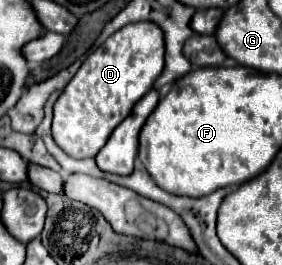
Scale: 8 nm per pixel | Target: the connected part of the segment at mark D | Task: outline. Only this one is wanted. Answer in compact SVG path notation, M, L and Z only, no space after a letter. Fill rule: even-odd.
M138 21L124 25L120 31L110 35L78 69L78 73L72 77L72 81L66 85L64 93L58 97L54 105L54 121L52 121L52 135L54 141L68 151L68 155L76 159L96 157L96 153L104 147L110 133L128 117L134 103L146 95L160 71L164 69L164 33L154 21Z

